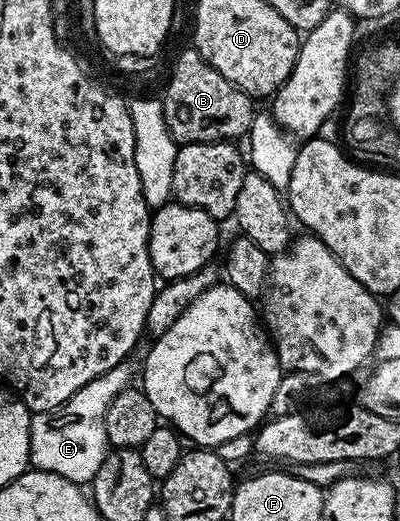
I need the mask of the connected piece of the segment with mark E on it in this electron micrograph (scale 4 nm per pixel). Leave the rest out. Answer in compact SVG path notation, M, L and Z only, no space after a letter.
M127 361L118 363L110 372L90 380L86 388L74 392L66 404L50 412L32 415L28 460L31 469L49 470L77 484L91 483L110 447L104 417L118 392L129 389L132 370Z

